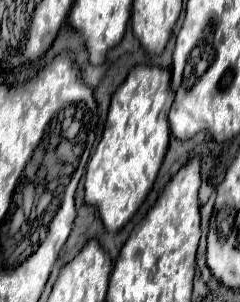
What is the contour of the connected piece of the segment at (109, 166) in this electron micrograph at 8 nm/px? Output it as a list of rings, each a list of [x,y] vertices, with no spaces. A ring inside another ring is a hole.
[[[135,66],[127,74],[125,82],[113,94],[103,136],[87,164],[87,172],[85,172],[85,202],[89,206],[97,206],[107,232],[117,232],[119,228],[123,228],[123,224],[143,204],[147,192],[151,190],[151,186],[155,182],[155,176],[159,172],[159,166],[163,162],[163,156],[165,156],[167,144],[169,144],[167,114],[169,114],[171,102],[173,102],[171,74],[169,74],[169,70],[163,70],[159,66]]]

